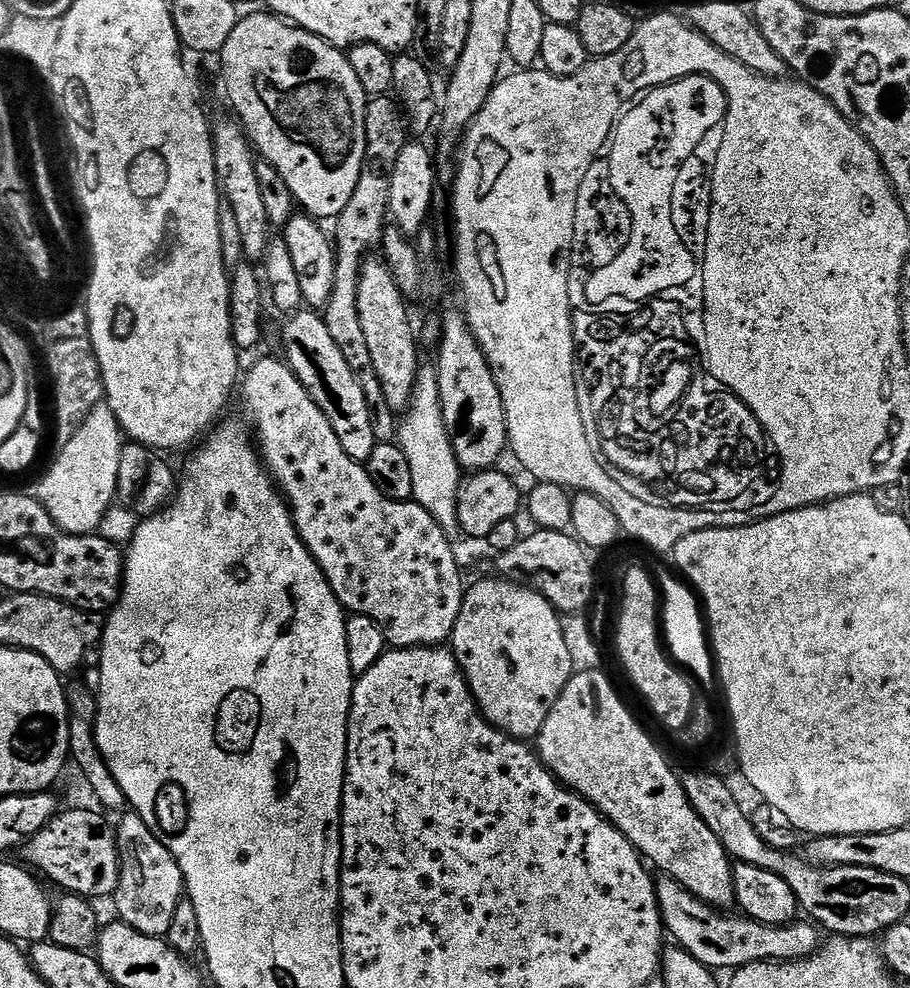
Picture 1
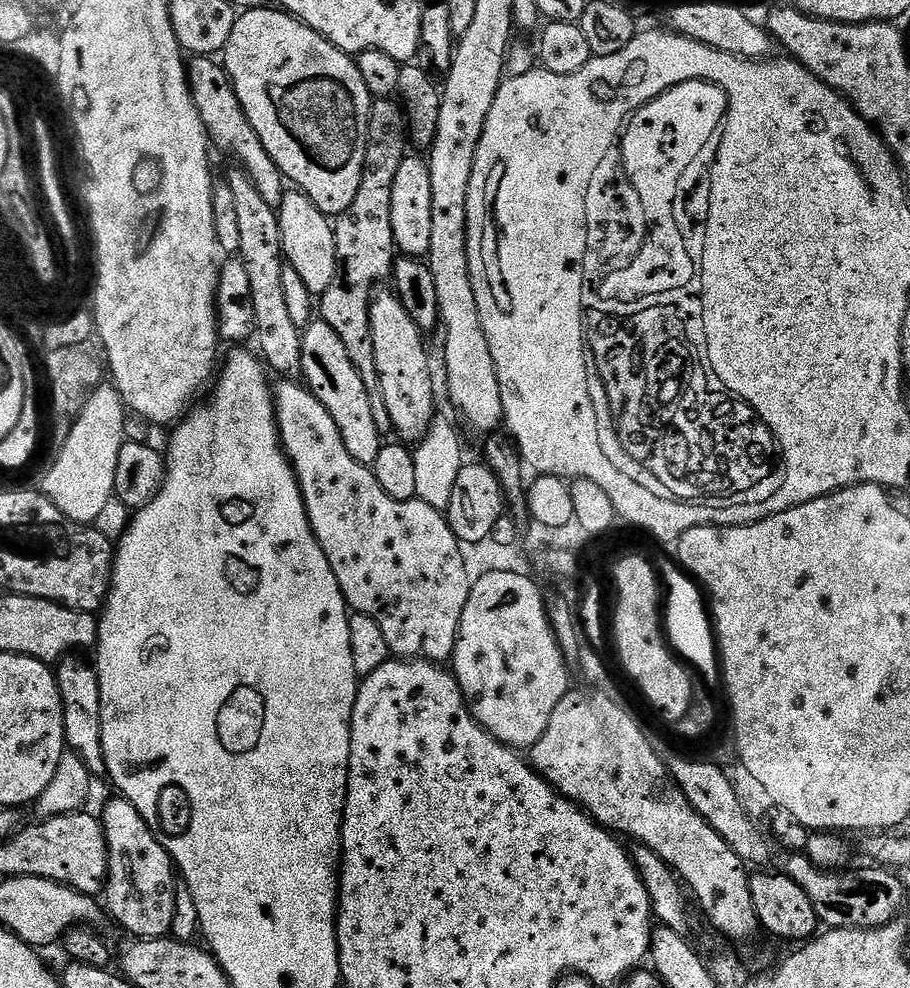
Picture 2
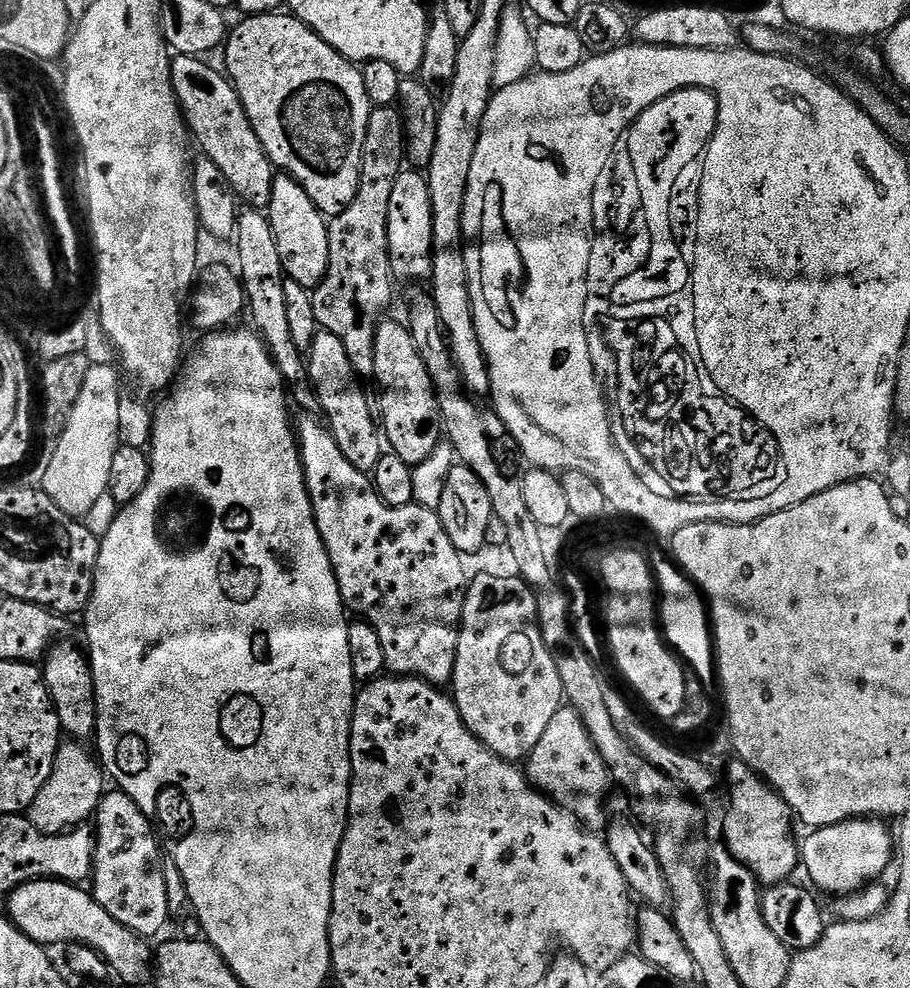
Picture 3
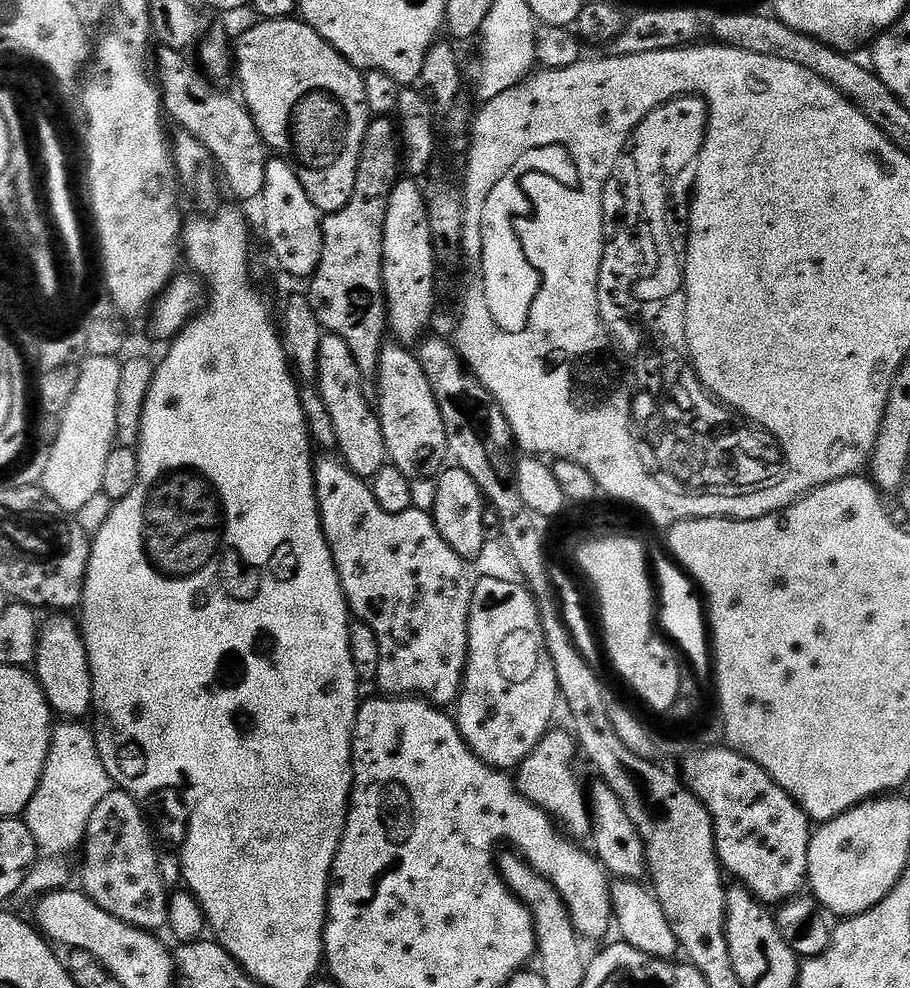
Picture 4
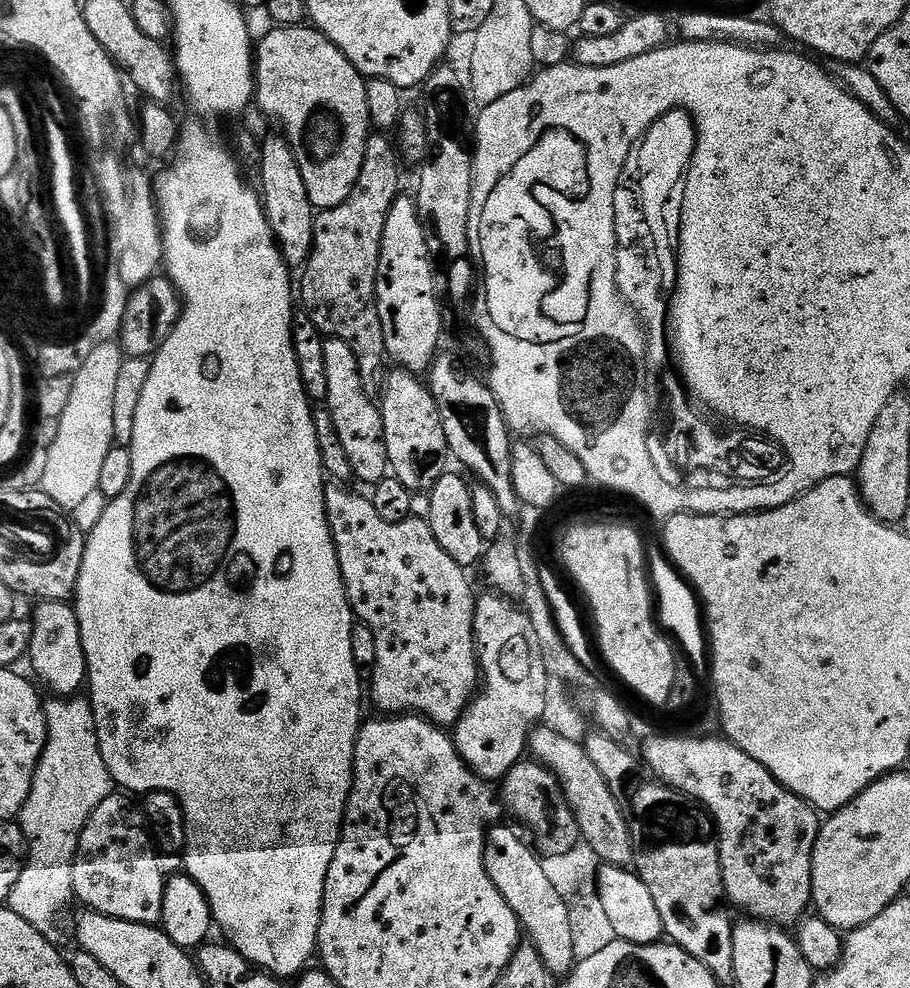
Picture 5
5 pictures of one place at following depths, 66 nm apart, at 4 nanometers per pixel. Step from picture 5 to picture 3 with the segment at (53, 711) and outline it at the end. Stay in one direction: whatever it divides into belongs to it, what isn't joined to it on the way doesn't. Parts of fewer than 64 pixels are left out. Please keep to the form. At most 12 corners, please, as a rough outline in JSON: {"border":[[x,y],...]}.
{"border":[[61,743],[26,809],[49,834],[95,817],[106,791],[99,759]]}

